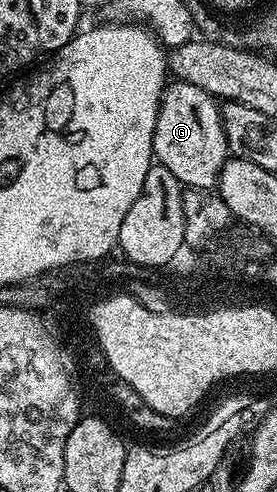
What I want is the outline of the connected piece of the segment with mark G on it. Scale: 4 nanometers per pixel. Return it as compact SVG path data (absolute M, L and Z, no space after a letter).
M180 81L168 82L157 113L157 125L153 129L153 159L154 162L165 165L173 177L187 189L211 189L219 182L221 169L229 158L225 129L223 128L223 112L214 95L198 88L197 85Z

